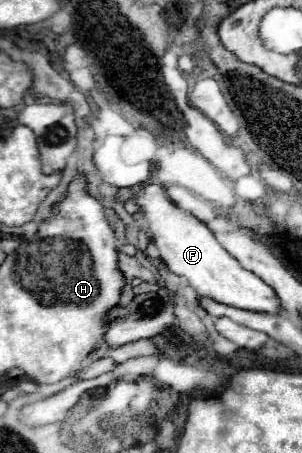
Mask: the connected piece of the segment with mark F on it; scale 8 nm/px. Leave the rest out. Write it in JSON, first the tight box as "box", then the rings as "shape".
{"box":[132,183,280,313],"shape":[[[144,183],[142,189],[132,195],[132,201],[138,205],[142,217],[148,223],[150,237],[160,249],[160,259],[168,267],[168,271],[182,275],[188,279],[190,287],[194,287],[200,295],[210,297],[218,303],[248,309],[248,311],[264,311],[264,313],[280,313],[280,301],[274,291],[260,281],[254,273],[246,271],[214,237],[214,233],[206,227],[190,211],[176,205],[158,183]]]}

